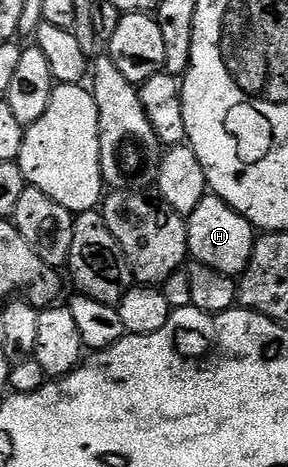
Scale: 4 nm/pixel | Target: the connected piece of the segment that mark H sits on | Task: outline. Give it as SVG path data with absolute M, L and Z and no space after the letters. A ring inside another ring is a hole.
M206 194L205 199L199 201L199 205L187 216L187 226L189 255L196 262L207 265L224 275L237 277L251 261L255 228L234 207L227 206L218 195Z

